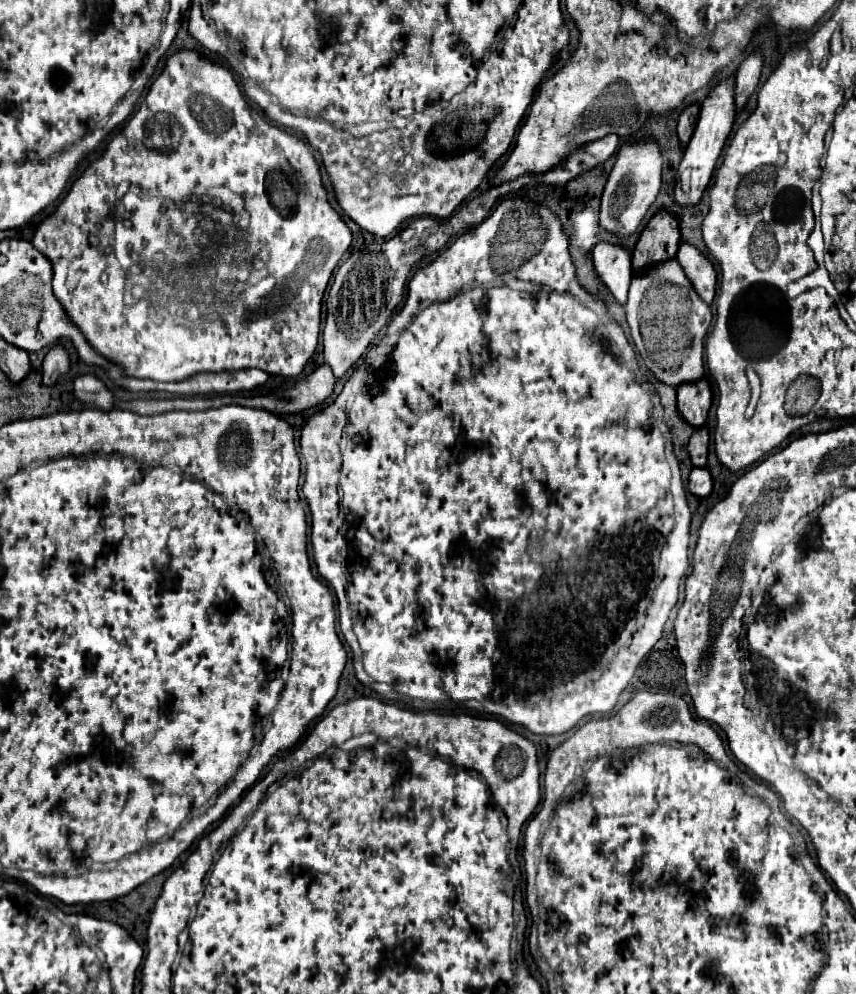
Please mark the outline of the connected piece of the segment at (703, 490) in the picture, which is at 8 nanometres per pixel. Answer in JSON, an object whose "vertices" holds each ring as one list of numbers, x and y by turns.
{"vertices":[[692,469,688,489,690,489,692,495,696,495,700,499,708,497,710,491,712,491,712,477,710,477,708,469]]}

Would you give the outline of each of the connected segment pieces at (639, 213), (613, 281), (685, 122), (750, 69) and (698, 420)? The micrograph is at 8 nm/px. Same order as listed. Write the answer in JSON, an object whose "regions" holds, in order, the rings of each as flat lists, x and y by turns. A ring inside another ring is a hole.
{"regions":[[[646,139,644,143,622,145,602,193,600,227,614,235,622,235,622,237,632,235,638,229,644,215,648,213,654,199,658,197,662,185,660,171,662,171,662,155,660,155,660,147,652,139]],[[602,241,592,249,592,265,598,279,624,305,628,295,628,285,632,281,630,253,622,245,612,245]],[[690,105,682,111,680,119,678,119,678,139,680,139,680,145,686,147,692,133,694,133,694,127,696,127,696,121,698,121,698,113,700,109,696,105]],[[750,55,744,59,744,63,738,69,736,75,736,87,734,87,734,105,736,105,736,113,740,113,748,101,748,97,752,95,752,91,758,85,758,77,760,77,760,69,762,69,762,57,760,55]],[[700,379,692,385,678,387,678,411,682,419,694,429,706,423,710,405,712,405,712,391,706,379]]]}

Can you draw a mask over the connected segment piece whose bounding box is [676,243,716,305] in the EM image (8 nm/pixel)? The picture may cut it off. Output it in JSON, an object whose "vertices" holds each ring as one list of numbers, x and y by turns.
{"vertices":[[682,243,676,255,684,275,688,277,688,281,692,283,694,291,698,293,698,297,704,303,712,303,714,293,716,293,716,271,712,267,712,263,692,245]]}

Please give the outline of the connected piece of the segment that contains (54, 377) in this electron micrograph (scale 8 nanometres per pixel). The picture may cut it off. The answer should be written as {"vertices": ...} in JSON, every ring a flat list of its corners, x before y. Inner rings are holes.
{"vertices":[[52,347,50,353,44,357,42,363,42,383,44,385,54,385,60,377,64,377,70,369,70,359,64,347]]}

